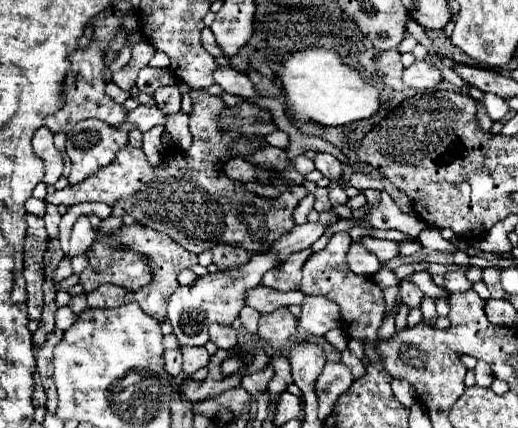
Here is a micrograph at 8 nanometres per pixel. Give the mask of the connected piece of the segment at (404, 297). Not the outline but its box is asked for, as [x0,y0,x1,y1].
[400,280,424,308]

